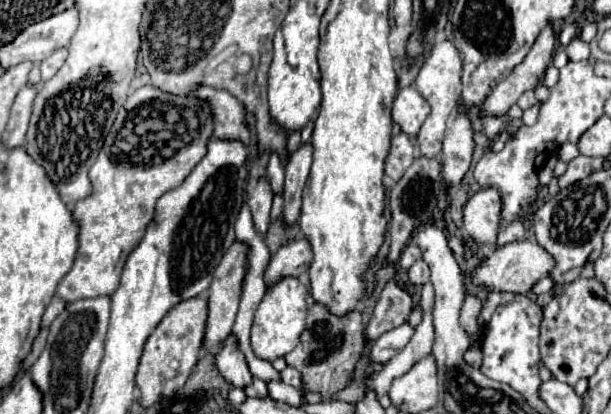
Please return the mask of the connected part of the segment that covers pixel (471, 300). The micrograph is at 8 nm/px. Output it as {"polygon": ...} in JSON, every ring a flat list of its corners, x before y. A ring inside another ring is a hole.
{"polygon":[[467,295,463,309,461,309,461,317,459,323,461,327,469,333,469,335,479,335,479,323,477,323,477,315,481,311,481,299,477,295]]}

